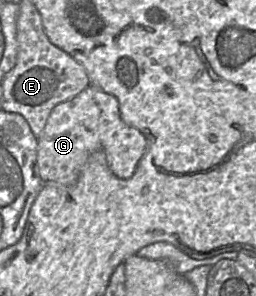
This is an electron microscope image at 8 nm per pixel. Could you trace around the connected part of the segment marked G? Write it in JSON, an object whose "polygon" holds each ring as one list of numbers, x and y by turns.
{"polygon":[[89,85,72,99,52,109,37,139,38,172,43,182,70,186,78,180,89,156,102,152,112,173,120,179,129,179,135,173,146,148,144,134,123,121,118,100,100,88]]}

